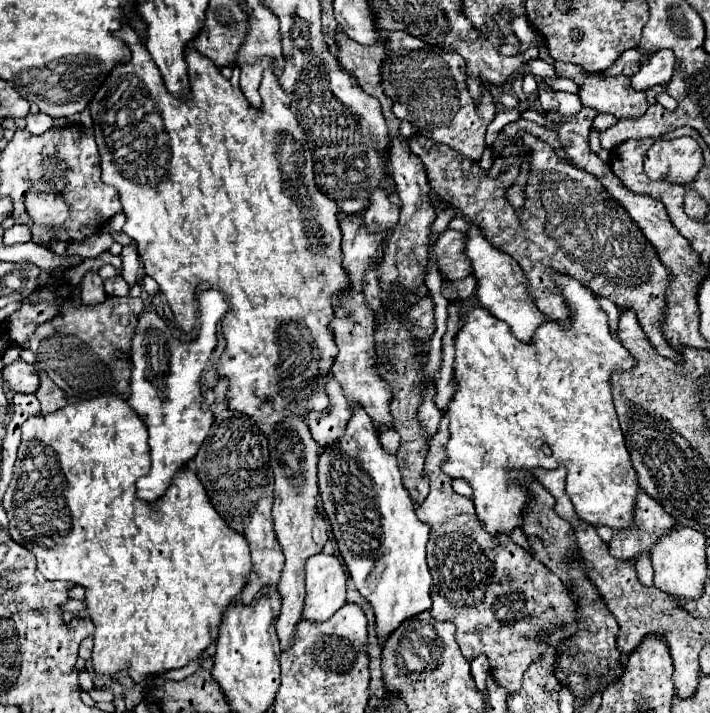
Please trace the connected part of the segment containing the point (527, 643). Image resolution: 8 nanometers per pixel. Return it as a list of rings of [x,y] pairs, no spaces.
[[[448,416],[440,420],[438,432],[430,440],[430,450],[426,456],[426,474],[430,478],[430,494],[424,504],[416,510],[416,516],[430,528],[428,540],[428,566],[432,574],[432,608],[430,614],[434,620],[450,620],[456,626],[456,642],[460,646],[462,656],[472,662],[476,656],[484,654],[490,662],[490,674],[494,680],[506,688],[506,692],[518,692],[522,688],[522,676],[526,668],[542,658],[544,646],[536,642],[536,632],[544,622],[562,618],[572,624],[572,632],[576,630],[576,604],[562,584],[562,580],[552,574],[542,562],[530,556],[524,548],[512,542],[510,536],[490,536],[482,524],[478,524],[472,498],[460,496],[452,490],[452,478],[442,472],[442,464],[446,460],[446,442],[450,436]]]

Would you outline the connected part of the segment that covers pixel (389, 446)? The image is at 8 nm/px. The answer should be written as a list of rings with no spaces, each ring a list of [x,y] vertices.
[[[388,428],[386,432],[380,434],[380,442],[382,442],[382,446],[384,446],[384,450],[388,454],[396,454],[398,446],[400,446],[400,436],[398,436],[398,432],[394,428]]]

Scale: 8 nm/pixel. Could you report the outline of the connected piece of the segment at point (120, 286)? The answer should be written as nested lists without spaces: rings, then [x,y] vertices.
[[[116,276],[116,278],[110,278],[104,282],[104,288],[106,288],[106,294],[108,296],[128,296],[130,292],[130,286],[124,282],[122,276]]]

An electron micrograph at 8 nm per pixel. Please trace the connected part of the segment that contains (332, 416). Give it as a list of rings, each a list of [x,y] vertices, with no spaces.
[[[330,374],[326,378],[326,394],[330,396],[330,408],[326,412],[310,412],[308,426],[320,450],[332,448],[332,444],[336,444],[342,438],[346,424],[352,416],[350,404],[340,390],[342,388],[338,388],[338,382],[334,382],[334,376]]]

